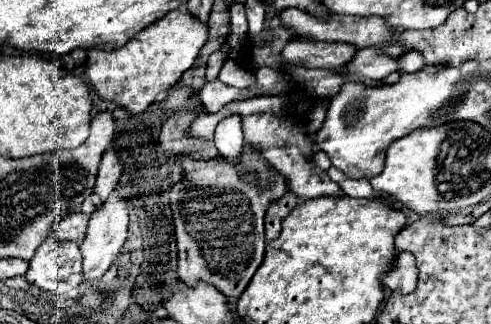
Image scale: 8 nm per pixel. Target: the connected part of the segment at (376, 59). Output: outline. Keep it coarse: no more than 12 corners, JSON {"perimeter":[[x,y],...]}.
{"perimeter":[[378,47],[358,49],[344,69],[350,77],[386,79],[396,59]]}

